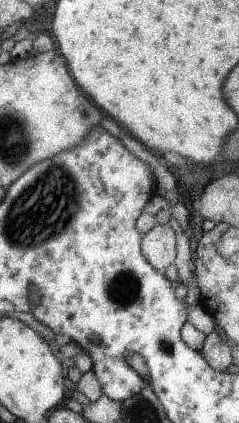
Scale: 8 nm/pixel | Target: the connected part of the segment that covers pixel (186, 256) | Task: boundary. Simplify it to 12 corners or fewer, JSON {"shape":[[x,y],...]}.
{"shape":[[177,220],[167,225],[175,237],[172,265],[178,279],[187,287],[184,303],[198,305],[198,288],[194,277],[193,254],[189,241]]}

